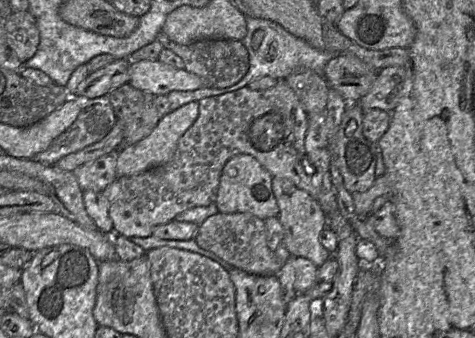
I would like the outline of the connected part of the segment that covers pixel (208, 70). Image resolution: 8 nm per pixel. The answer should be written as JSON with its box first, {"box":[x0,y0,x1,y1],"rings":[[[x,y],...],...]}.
{"box":[156,32,249,88],"rings":[[[163,32],[156,41],[165,49],[173,51],[184,62],[184,69],[198,75],[205,88],[226,88],[238,83],[249,68],[249,55],[245,46],[238,40],[202,40],[188,45],[181,45],[169,39]]]}

